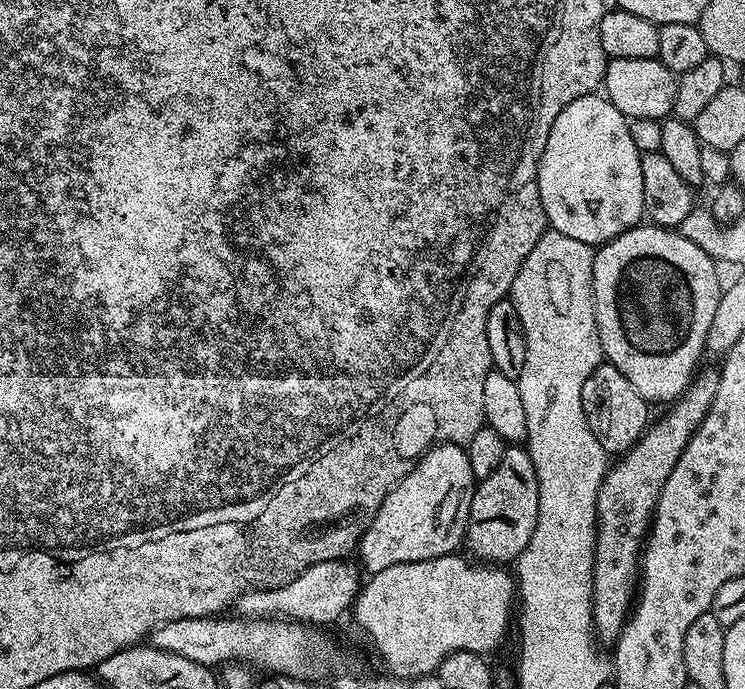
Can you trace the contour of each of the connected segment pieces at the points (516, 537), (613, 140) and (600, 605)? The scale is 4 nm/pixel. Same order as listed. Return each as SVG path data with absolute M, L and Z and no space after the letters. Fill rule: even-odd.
M505 447L498 470L479 481L472 491L470 518L464 535L466 548L469 548L467 551L477 561L492 566L511 565L522 554L522 550L526 550L537 522L538 474L534 474L534 462L527 447Z
M604 94L578 98L554 118L536 175L551 231L599 246L641 223L642 153L630 138L628 122L629 117L623 116Z
M703 367L684 395L667 409L669 412L657 424L649 423L636 445L623 453L604 476L596 503L596 553L592 567L592 626L597 641L615 642L624 631L638 592L642 549L662 486L666 486L670 470L674 470L682 450L686 450L690 438L702 426L710 406L714 406L719 381L719 367Z

